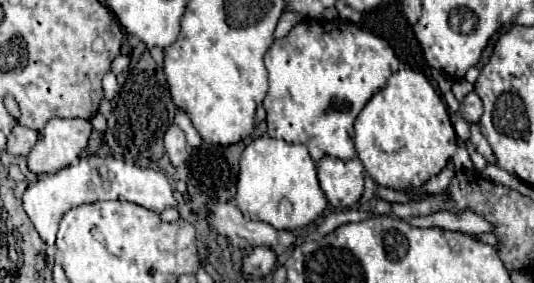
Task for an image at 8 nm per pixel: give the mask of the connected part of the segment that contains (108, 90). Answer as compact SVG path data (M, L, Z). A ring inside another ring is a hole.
M107 72L107 76L103 78L103 90L107 100L113 100L113 96L117 94L117 76L113 72Z

